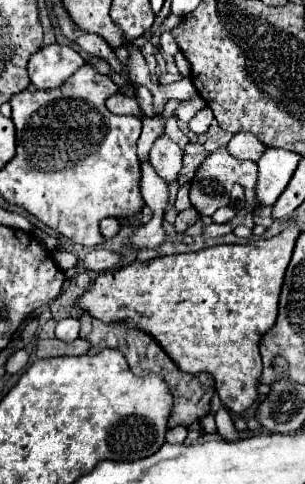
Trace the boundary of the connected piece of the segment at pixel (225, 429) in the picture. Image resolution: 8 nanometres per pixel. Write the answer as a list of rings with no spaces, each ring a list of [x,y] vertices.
[[[221,408],[217,414],[215,414],[215,422],[217,422],[217,432],[225,438],[225,440],[239,440],[241,434],[235,430],[235,426],[231,424],[231,418],[227,414],[225,408]]]

